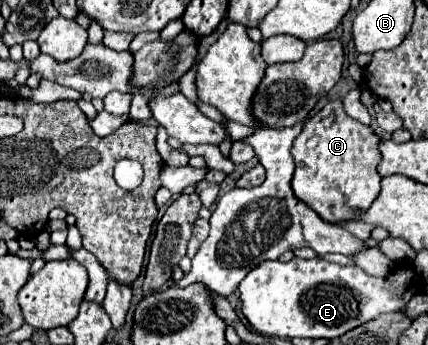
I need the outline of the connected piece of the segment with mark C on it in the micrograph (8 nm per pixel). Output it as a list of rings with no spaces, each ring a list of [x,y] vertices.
[[[339,100],[329,102],[311,120],[305,122],[301,134],[291,146],[295,160],[293,192],[311,210],[315,210],[325,222],[339,224],[355,220],[365,212],[381,192],[381,178],[377,166],[381,152],[377,148],[379,136],[369,126],[349,118]]]

